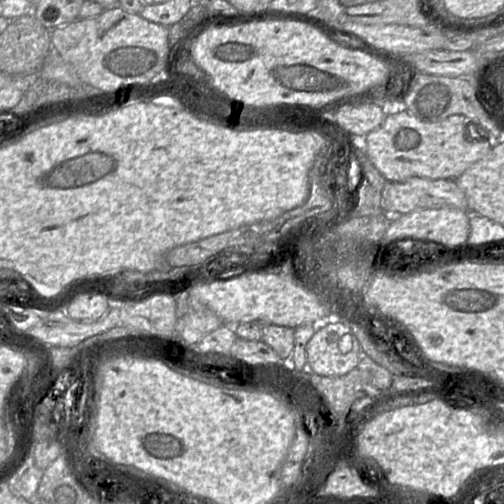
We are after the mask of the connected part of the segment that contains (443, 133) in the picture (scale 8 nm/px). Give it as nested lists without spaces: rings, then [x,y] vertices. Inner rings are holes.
[[[407,110],[388,115],[382,125],[366,136],[366,155],[388,182],[405,182],[412,177],[428,179],[456,179],[475,162],[484,158],[492,149],[487,131],[472,123],[464,115],[451,115],[442,121],[426,122]]]

